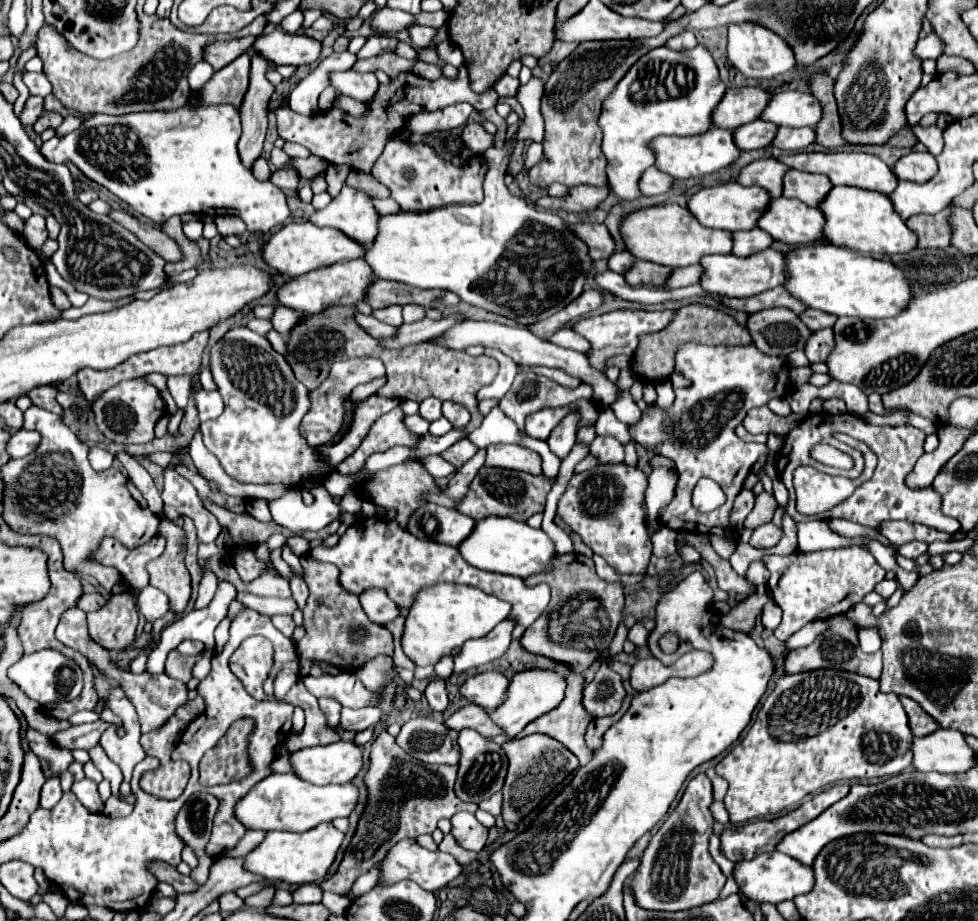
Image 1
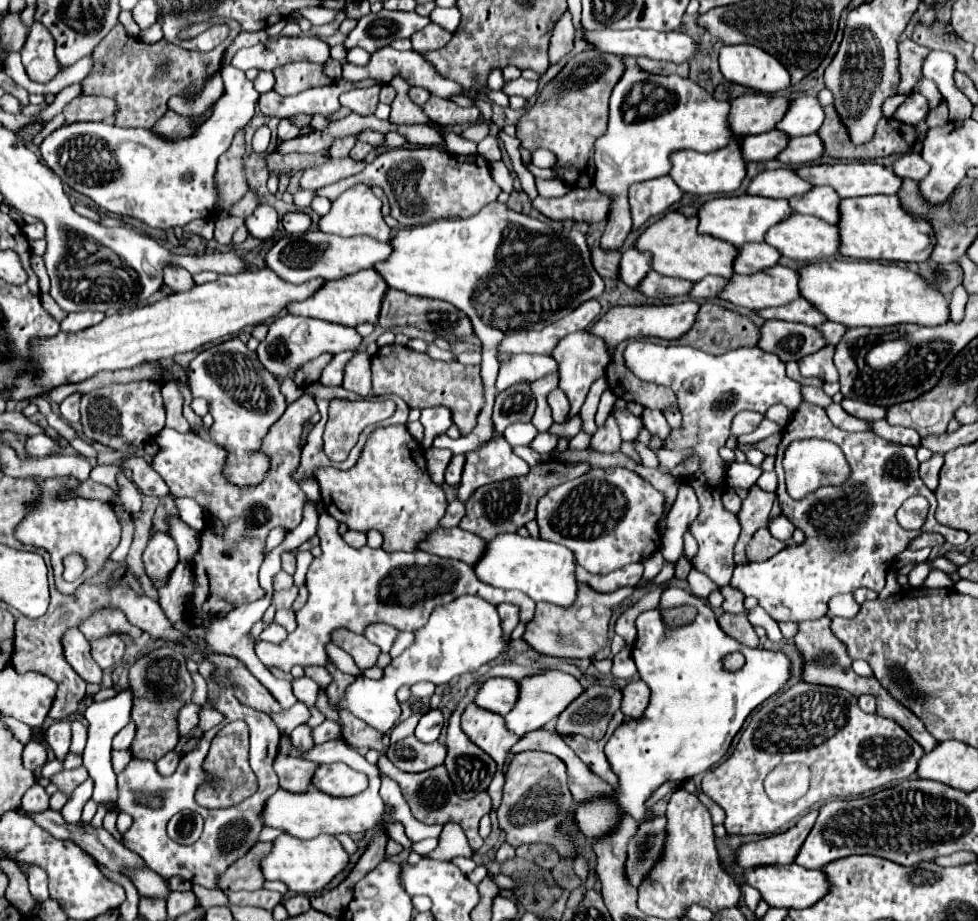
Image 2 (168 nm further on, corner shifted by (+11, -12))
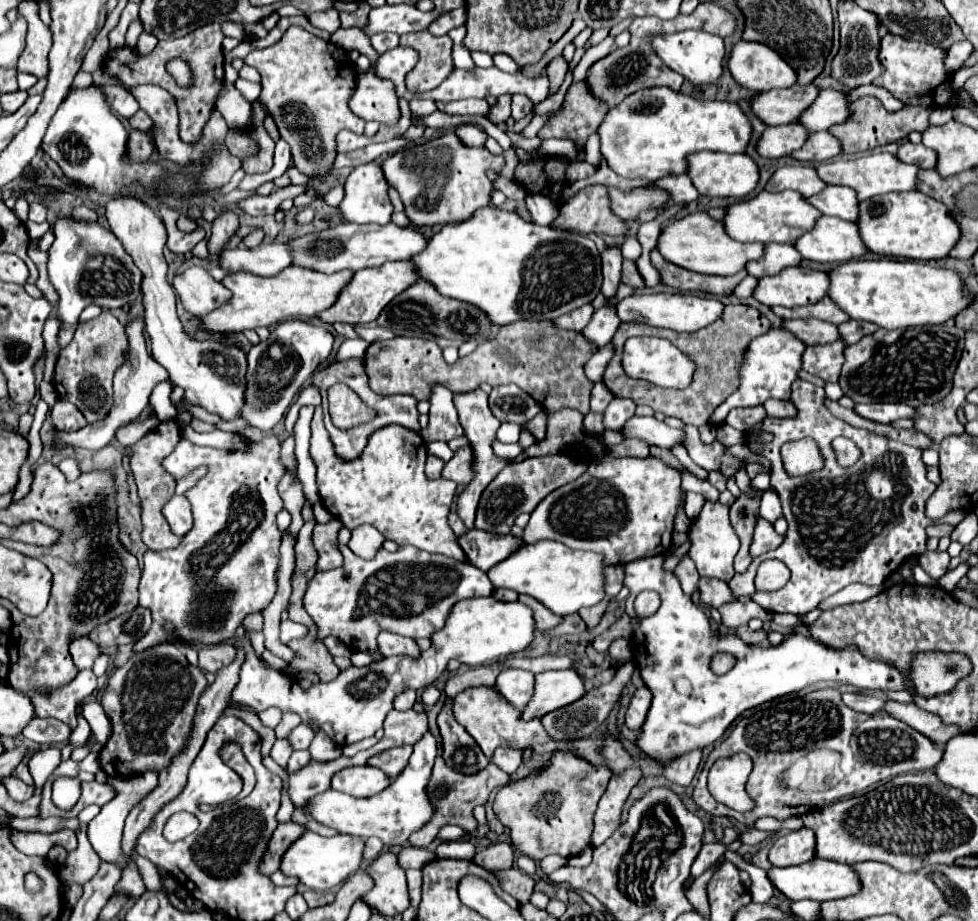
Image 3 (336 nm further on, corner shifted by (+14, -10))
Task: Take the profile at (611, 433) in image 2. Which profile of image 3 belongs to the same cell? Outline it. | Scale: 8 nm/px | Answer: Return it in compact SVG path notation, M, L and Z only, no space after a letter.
M612 398L608 408L604 410L604 428L606 430L620 430L624 422L634 414L636 404L628 398Z

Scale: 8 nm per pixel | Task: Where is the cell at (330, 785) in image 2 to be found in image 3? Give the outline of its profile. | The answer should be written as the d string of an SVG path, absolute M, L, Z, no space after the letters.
M350 766L334 774L332 788L356 798L374 796L390 784L390 778L372 766Z

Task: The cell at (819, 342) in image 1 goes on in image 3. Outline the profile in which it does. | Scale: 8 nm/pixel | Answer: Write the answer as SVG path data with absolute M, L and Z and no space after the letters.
M844 342L808 346L802 354L802 368L814 376L820 376L824 382L838 382L840 368L844 362L842 350Z

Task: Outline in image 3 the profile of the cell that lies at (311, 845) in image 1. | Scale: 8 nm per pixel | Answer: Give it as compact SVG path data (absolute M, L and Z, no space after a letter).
M304 832L294 844L290 844L286 854L282 854L280 870L286 876L296 876L306 888L312 888L316 892L332 890L334 886L342 884L358 870L362 860L362 848L364 848L364 840L358 836L338 834L332 838L326 838L316 832Z

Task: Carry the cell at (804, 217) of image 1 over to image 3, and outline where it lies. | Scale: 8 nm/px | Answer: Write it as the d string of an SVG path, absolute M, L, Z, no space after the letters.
M822 216L814 224L814 230L808 230L794 242L794 248L806 260L814 262L848 262L866 254L866 248L860 240L856 222L846 222L842 218Z

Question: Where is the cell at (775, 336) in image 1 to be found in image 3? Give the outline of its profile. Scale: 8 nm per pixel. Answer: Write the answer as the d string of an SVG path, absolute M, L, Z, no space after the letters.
M784 320L782 322L784 330L790 330L798 340L806 342L806 346L816 346L816 344L828 344L834 340L840 340L838 328L830 322L824 320Z

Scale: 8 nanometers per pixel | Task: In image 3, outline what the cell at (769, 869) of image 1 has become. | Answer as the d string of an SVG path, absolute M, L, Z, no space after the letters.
M814 858L810 862L804 862L802 866L788 866L788 868L776 868L772 866L768 870L768 878L776 890L780 890L788 900L836 900L836 898L846 898L852 896L860 890L860 880L854 874L854 870L848 864L838 864L838 862L828 862Z

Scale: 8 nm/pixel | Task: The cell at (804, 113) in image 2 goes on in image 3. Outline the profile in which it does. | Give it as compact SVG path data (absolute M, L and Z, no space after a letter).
M820 90L814 104L810 104L798 122L806 126L810 132L828 130L832 124L844 122L848 118L848 104L844 100L844 92L838 90Z

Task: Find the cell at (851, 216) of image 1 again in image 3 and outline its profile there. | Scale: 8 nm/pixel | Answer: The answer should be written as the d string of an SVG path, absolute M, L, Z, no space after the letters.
M916 190L862 200L858 208L858 232L862 234L862 242L870 252L910 260L946 258L960 236L960 228L948 216L946 206Z

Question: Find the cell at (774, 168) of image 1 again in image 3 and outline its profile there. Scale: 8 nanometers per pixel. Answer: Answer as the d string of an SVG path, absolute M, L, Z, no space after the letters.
M784 166L778 168L766 184L766 192L782 192L782 190L796 190L804 198L810 198L822 192L826 184L818 178L816 170L810 166Z

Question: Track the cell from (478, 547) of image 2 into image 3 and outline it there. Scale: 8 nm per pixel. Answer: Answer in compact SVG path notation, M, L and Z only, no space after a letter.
M472 528L466 534L458 536L458 544L462 546L466 560L486 572L494 564L508 558L520 546L520 540L514 538L512 534L498 536Z

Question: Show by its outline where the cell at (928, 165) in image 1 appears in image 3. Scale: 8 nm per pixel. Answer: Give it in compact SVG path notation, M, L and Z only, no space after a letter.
M904 142L896 156L906 164L916 164L918 168L934 168L936 166L936 152L926 148L924 144Z

